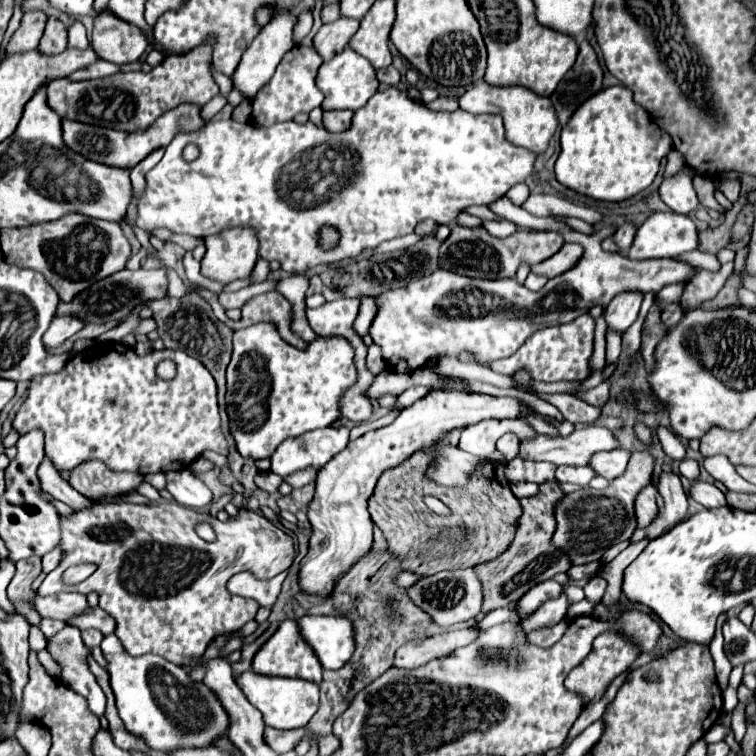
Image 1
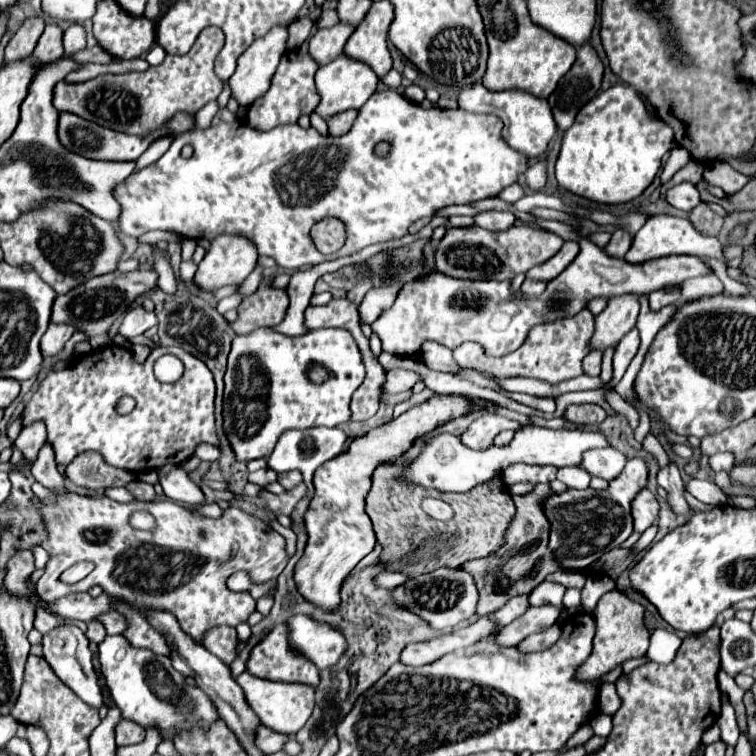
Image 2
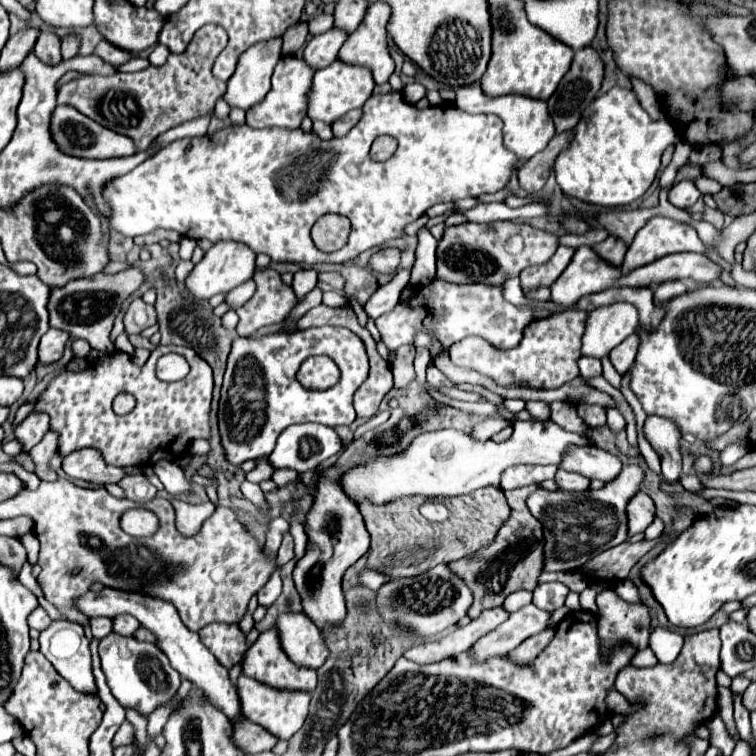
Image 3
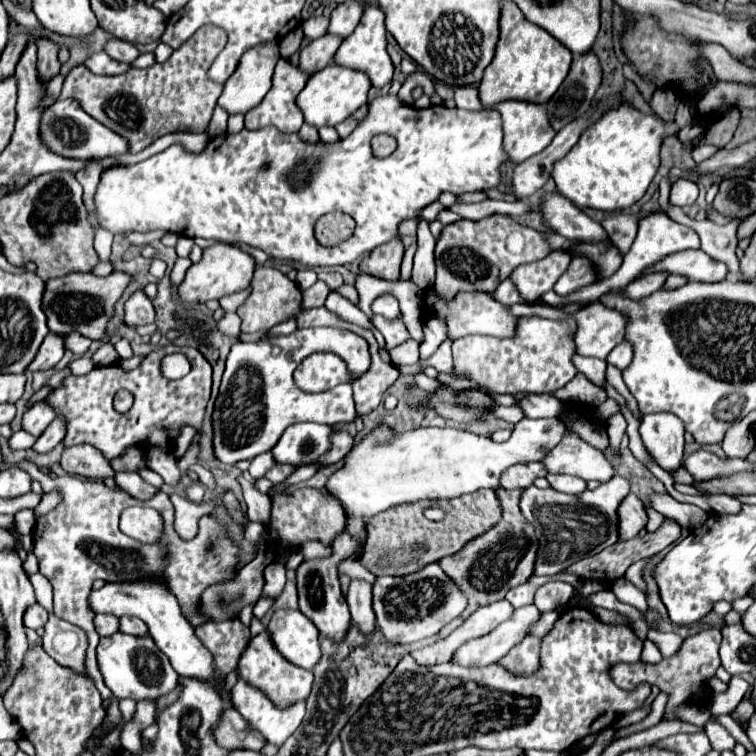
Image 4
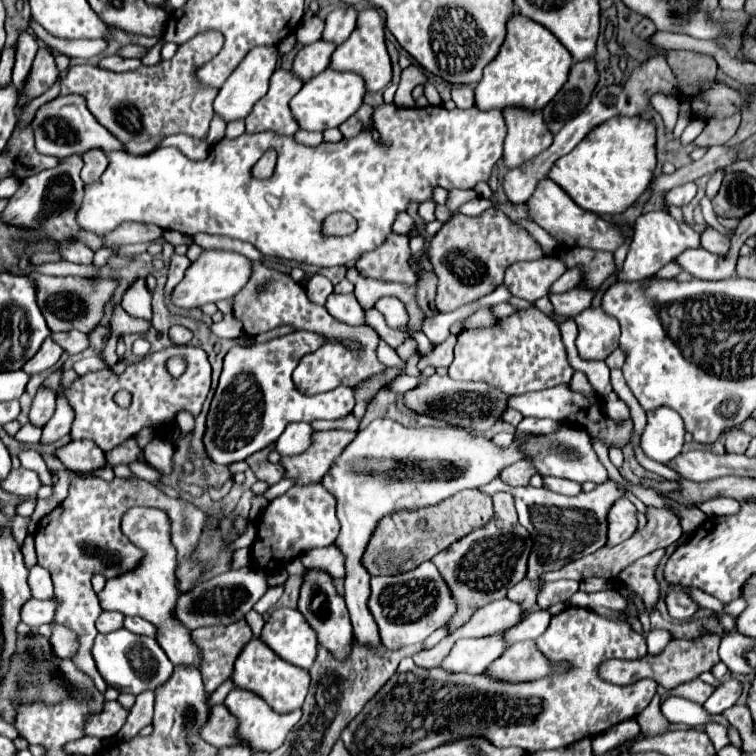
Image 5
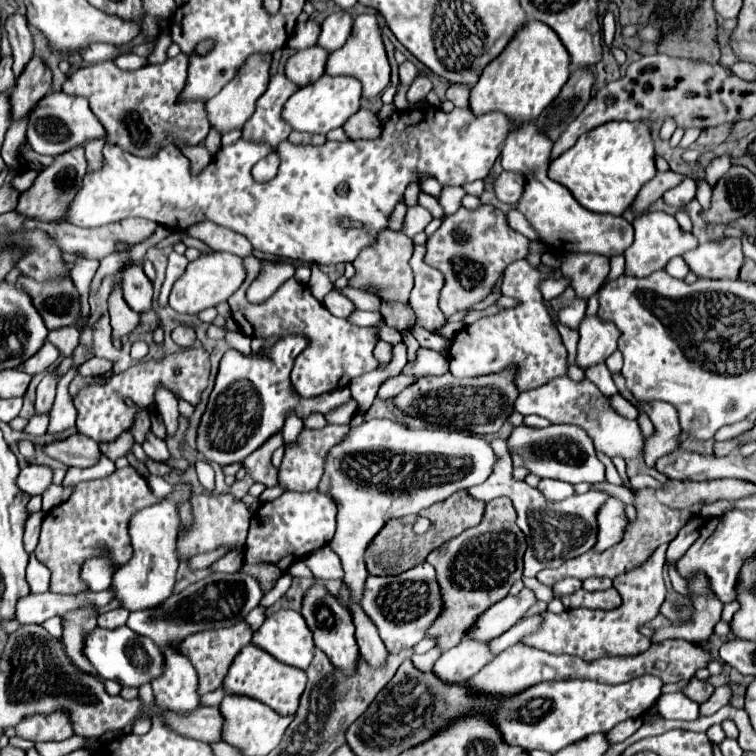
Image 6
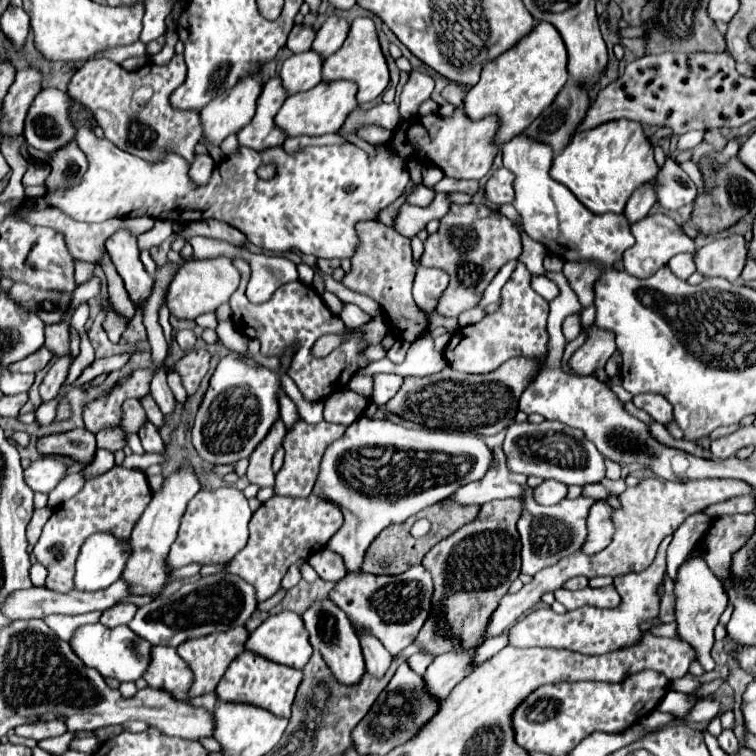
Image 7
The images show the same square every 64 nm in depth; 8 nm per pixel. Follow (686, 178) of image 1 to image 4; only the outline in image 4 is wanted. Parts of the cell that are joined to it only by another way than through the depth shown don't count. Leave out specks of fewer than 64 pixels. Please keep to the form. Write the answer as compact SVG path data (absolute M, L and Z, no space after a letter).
M676 180L670 190L670 204L688 206L694 204L698 198L698 186L690 180Z

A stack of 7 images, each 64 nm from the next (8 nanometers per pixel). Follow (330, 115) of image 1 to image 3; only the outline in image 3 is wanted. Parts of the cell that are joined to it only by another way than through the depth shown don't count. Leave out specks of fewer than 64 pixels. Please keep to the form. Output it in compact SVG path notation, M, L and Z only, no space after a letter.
M352 110L352 112L344 114L340 120L336 120L336 122L332 124L334 136L344 136L344 134L360 120L360 116L362 116L362 110Z

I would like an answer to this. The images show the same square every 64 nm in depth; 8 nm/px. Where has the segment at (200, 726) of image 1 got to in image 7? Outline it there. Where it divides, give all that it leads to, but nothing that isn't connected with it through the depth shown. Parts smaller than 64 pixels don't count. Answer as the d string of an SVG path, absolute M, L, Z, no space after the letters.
M84 624L76 628L72 636L72 650L76 656L88 666L96 668L104 678L116 678L120 682L136 682L142 678L150 666L150 654L152 644L140 636L136 636L128 626L116 626L116 628L104 628L98 624Z

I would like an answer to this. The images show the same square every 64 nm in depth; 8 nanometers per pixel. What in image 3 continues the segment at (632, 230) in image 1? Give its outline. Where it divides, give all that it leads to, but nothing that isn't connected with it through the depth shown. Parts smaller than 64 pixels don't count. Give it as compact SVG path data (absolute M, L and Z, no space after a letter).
M608 236L602 244L596 244L592 248L596 250L596 254L600 254L610 264L622 264L624 254L628 250L628 246L620 238L616 238L616 236Z

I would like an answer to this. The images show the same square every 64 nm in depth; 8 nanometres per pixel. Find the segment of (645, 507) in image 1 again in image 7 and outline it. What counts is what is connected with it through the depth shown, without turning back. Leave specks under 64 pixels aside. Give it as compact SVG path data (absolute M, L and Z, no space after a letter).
M598 500L592 508L590 508L590 516L588 516L588 544L584 544L582 552L590 552L596 554L600 550L604 550L614 536L614 524L612 524L612 506L606 500Z

